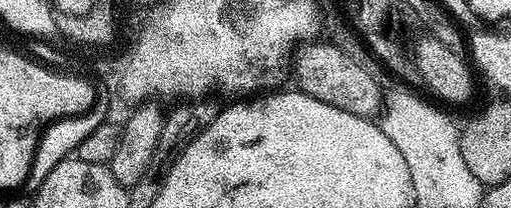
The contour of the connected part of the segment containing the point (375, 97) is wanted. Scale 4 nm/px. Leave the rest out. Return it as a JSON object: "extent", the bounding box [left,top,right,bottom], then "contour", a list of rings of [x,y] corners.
{"extent":[292,43,384,118],"contour":[[[307,43],[293,61],[292,76],[295,81],[298,79],[300,91],[320,102],[336,106],[336,110],[367,118],[377,117],[384,108],[384,92],[378,89],[381,88],[379,81],[368,74],[364,66],[356,66],[356,62],[352,62],[352,58],[348,58],[348,54],[344,54],[334,44],[318,43]]]}

